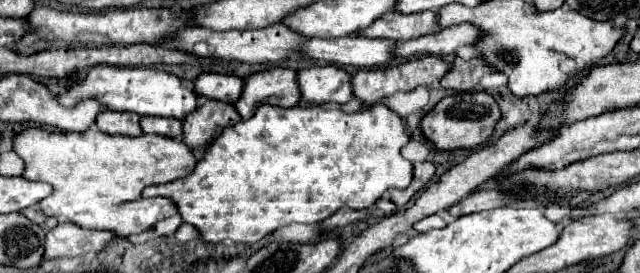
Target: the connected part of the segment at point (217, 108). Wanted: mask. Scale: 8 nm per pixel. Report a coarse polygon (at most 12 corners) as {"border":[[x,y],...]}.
{"border":[[207,100],[183,120],[183,142],[207,146],[241,116],[233,104]]}

